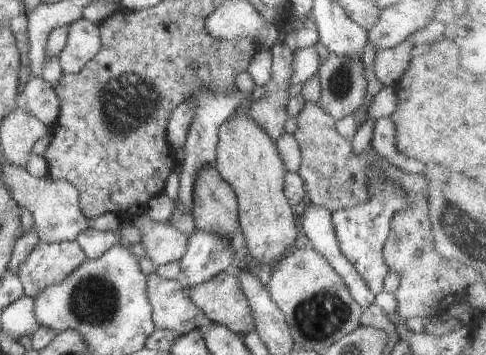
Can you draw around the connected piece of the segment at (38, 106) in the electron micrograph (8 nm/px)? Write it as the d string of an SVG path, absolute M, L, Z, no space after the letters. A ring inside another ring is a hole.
M32 77L23 90L22 107L44 125L53 125L60 113L60 102L53 87L42 77Z

